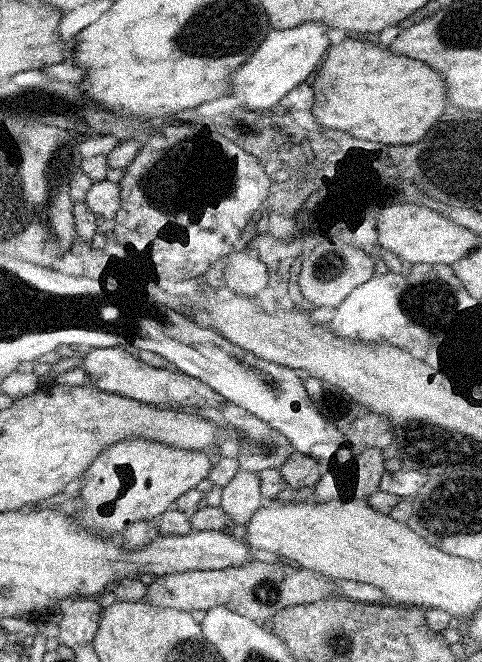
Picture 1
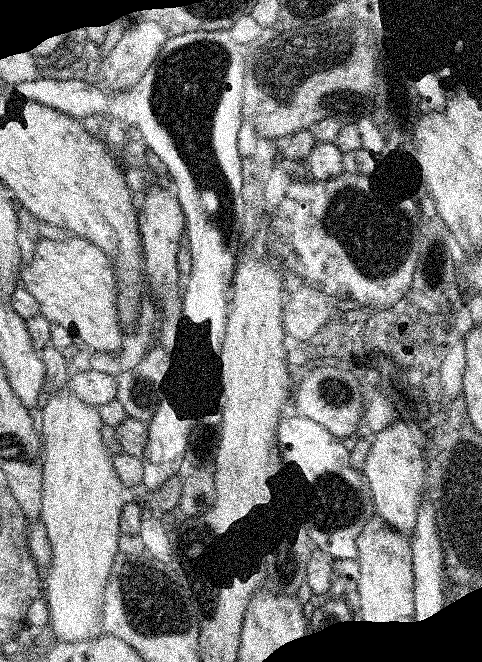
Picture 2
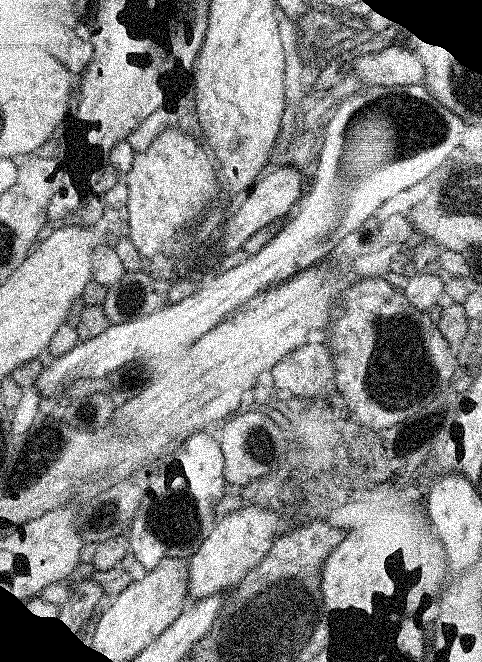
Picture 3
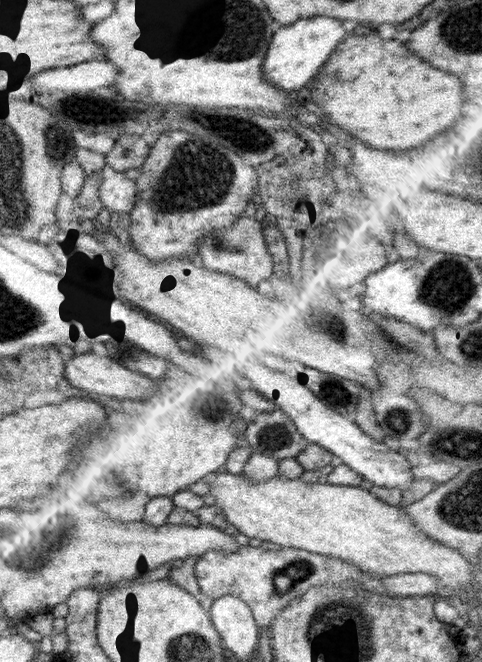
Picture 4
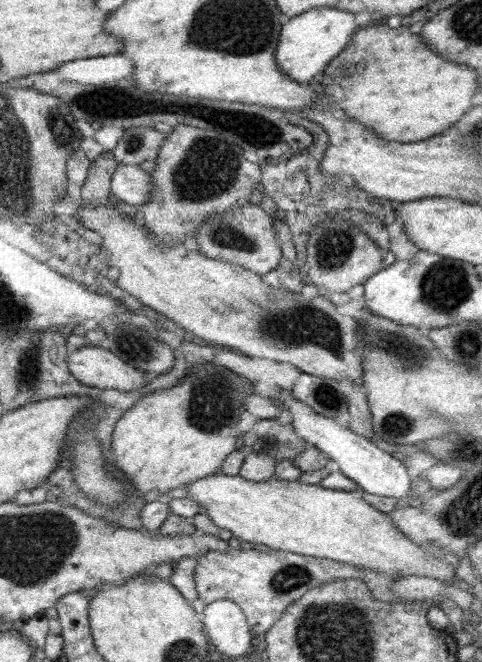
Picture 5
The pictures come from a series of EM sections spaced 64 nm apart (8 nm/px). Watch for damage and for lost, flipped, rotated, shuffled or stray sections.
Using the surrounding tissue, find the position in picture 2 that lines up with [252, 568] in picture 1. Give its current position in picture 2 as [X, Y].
[21, 421]

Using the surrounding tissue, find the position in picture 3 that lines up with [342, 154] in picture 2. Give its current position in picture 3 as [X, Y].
[441, 290]

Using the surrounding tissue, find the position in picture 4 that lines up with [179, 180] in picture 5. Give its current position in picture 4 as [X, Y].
[173, 185]

